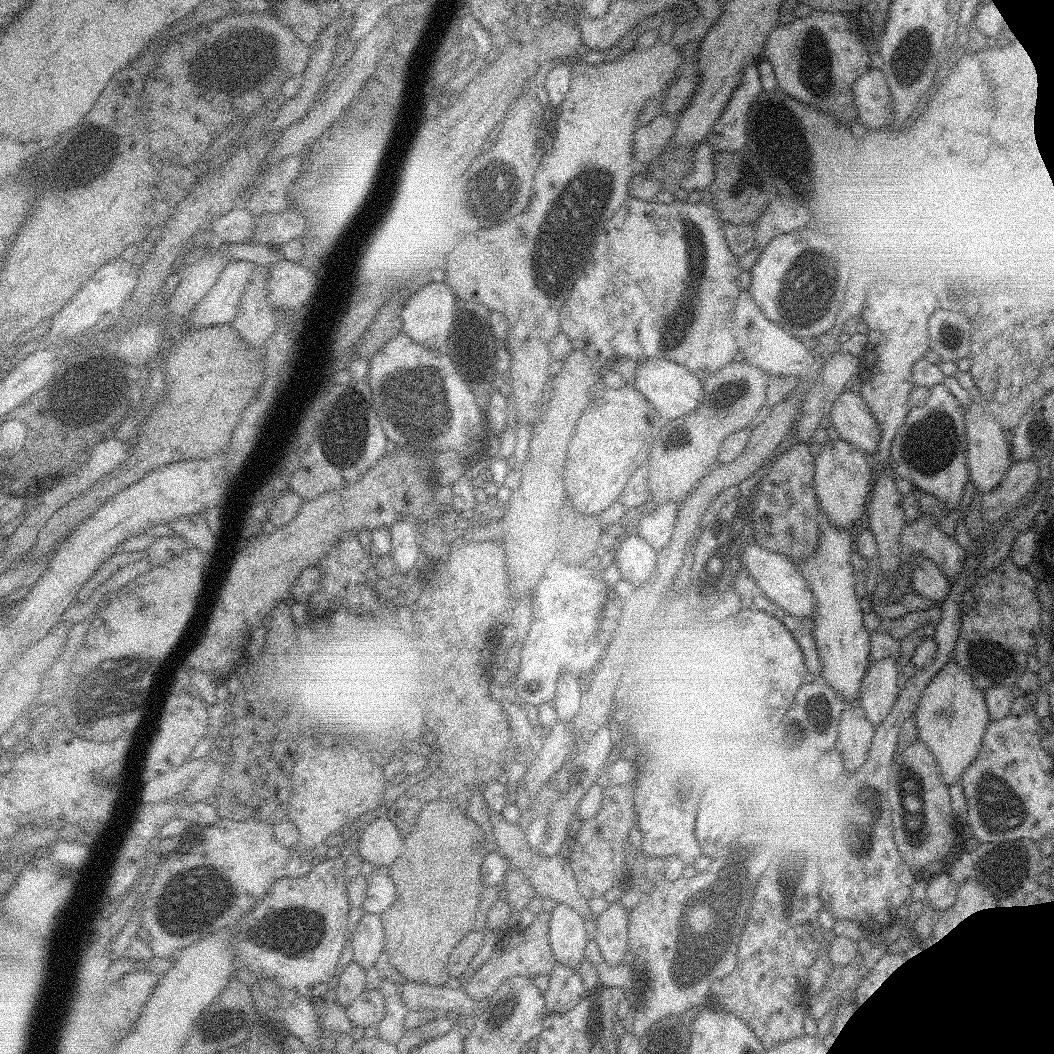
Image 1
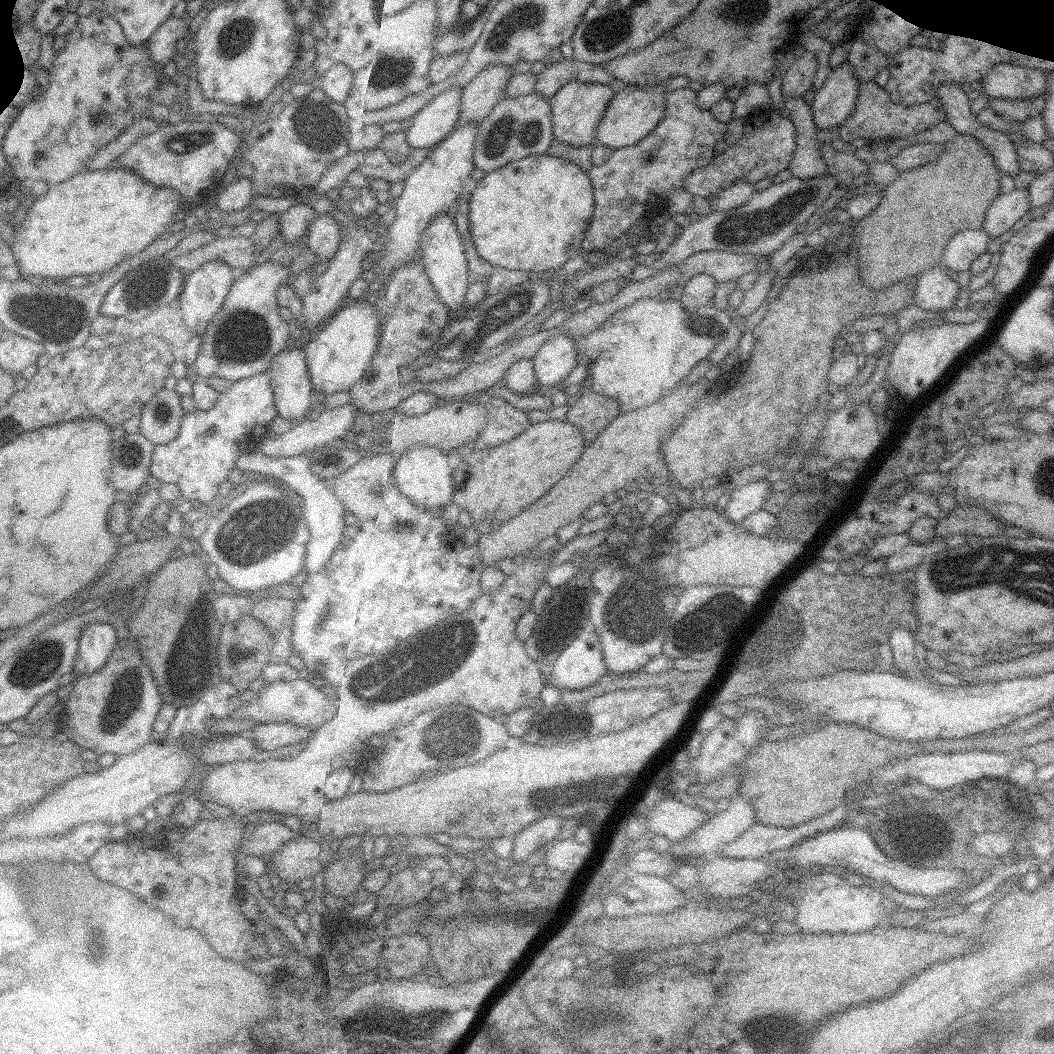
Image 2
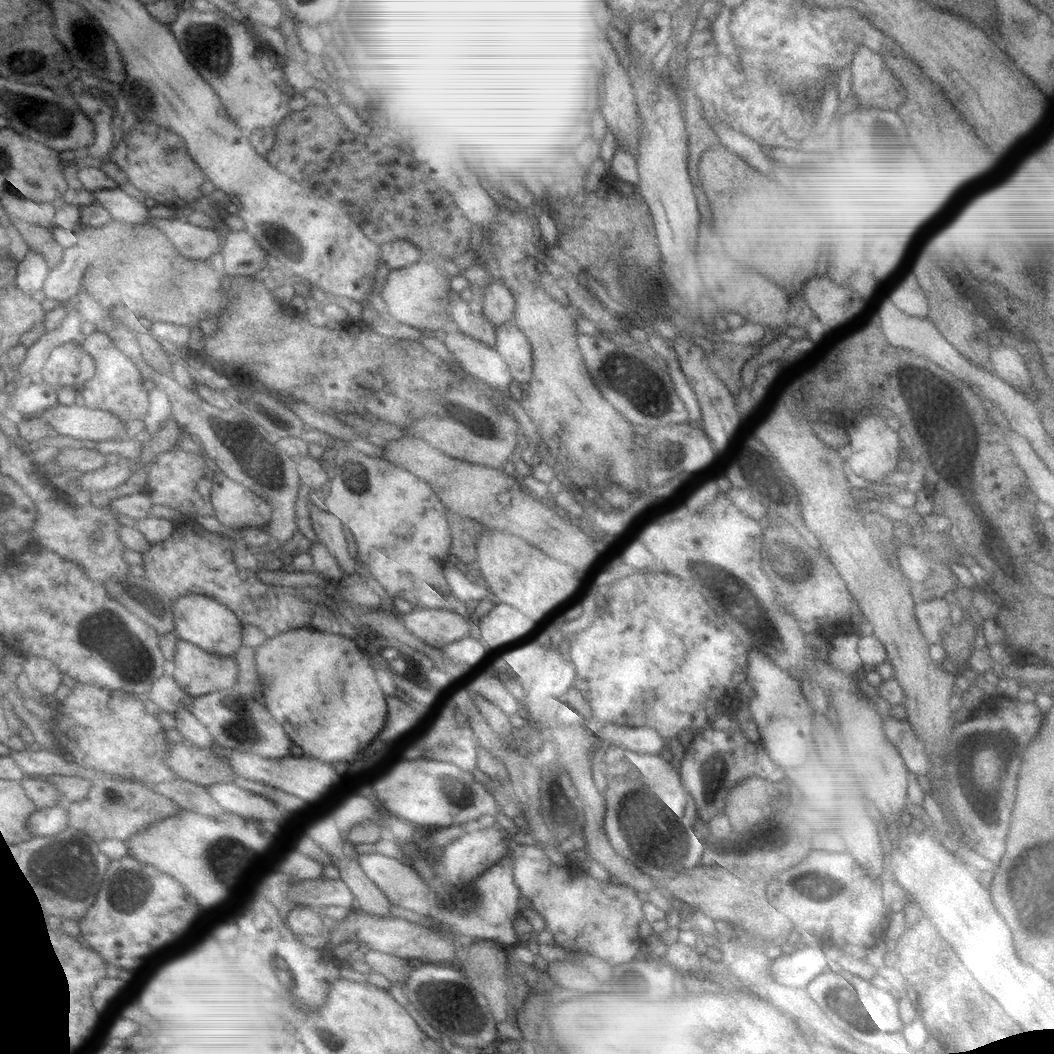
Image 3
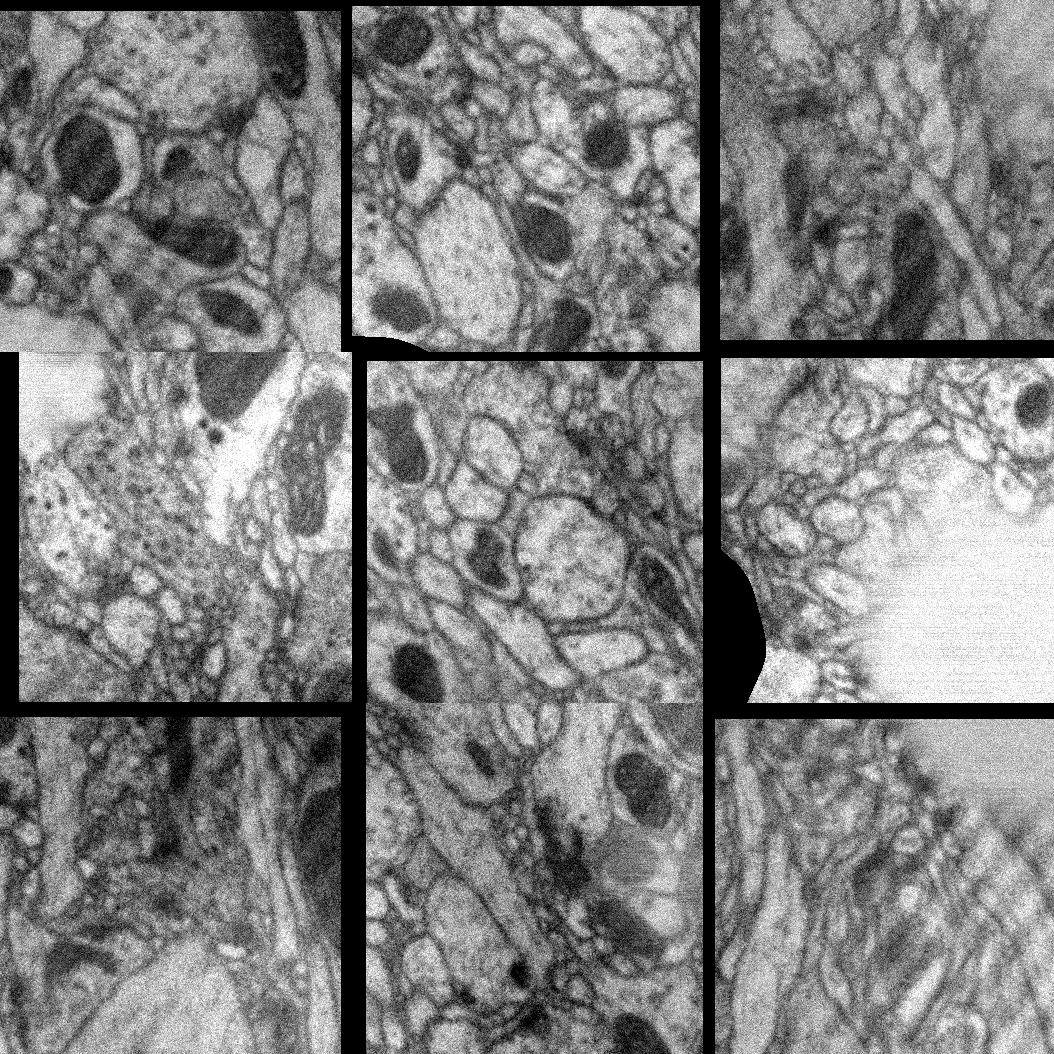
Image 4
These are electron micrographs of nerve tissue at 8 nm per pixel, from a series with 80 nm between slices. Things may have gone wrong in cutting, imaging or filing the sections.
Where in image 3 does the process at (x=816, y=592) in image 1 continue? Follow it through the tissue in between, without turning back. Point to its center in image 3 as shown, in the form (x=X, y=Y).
(x=317, y=782)

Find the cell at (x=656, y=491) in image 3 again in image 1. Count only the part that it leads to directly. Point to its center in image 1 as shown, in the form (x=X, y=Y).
(x=428, y=316)

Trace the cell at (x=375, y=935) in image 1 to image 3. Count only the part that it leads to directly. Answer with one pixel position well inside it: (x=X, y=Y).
(x=122, y=207)

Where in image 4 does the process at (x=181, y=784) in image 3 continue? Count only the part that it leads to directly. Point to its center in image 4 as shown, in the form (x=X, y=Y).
(x=414, y=611)

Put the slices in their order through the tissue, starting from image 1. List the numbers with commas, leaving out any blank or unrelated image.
1, 2, 4, 3

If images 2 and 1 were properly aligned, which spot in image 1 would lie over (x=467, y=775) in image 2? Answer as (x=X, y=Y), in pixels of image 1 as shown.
(x=461, y=168)

